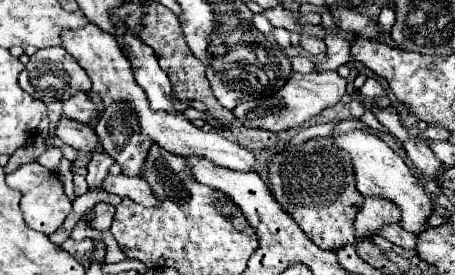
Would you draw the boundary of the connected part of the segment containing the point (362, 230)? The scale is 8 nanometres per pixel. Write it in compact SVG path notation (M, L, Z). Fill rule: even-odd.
M365 198L365 206L355 218L355 238L373 238L381 232L383 226L399 222L399 208L383 198Z

